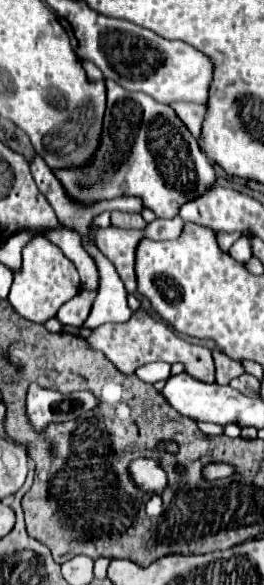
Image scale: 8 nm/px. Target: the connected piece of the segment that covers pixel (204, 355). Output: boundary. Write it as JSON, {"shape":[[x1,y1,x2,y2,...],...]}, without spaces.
{"shape":[[143,309,135,311,131,315,131,319,127,323,117,323,117,325,101,325,97,329,93,329,93,333,87,339,93,349,99,349,105,353,105,357,125,375,135,373,137,367,151,363,151,361,167,361,167,363,183,363,185,365,185,373,191,375,193,379,215,379,215,365,213,365,213,357,211,351,207,347,201,345,193,345,187,343,181,337,175,337,175,333,155,321,149,313,145,313]]}

